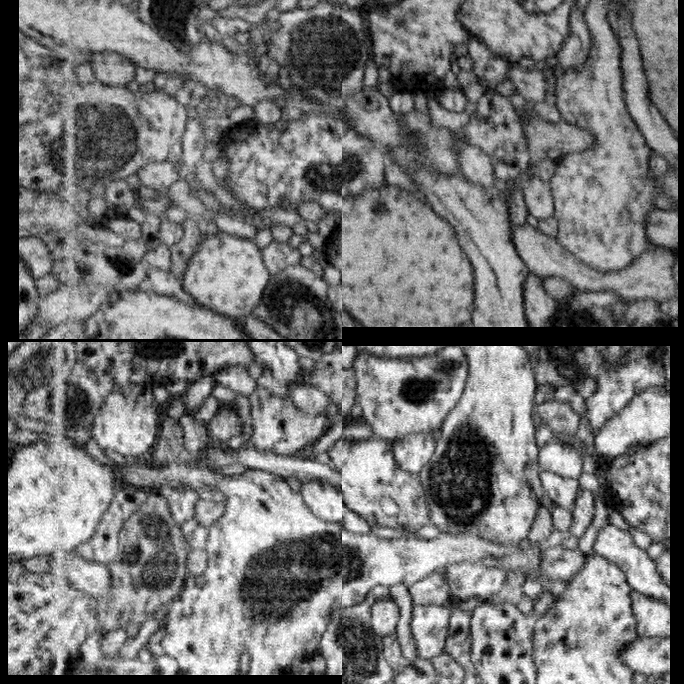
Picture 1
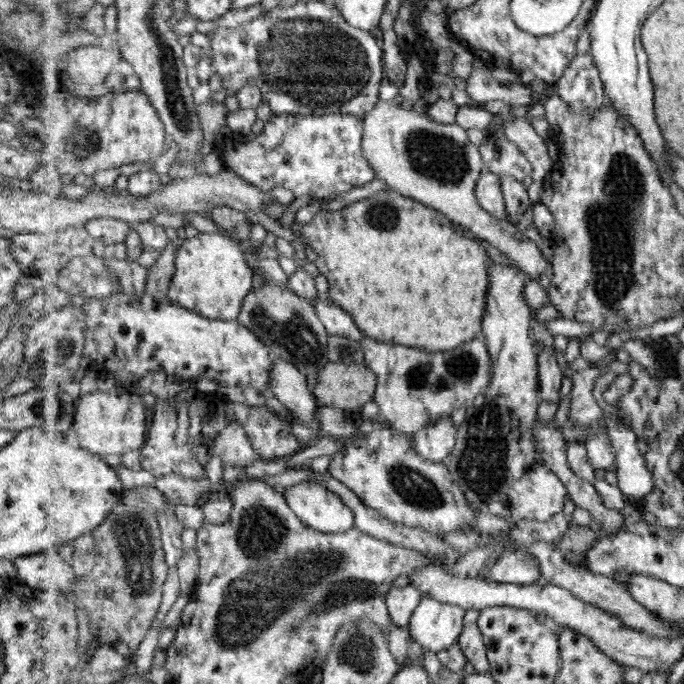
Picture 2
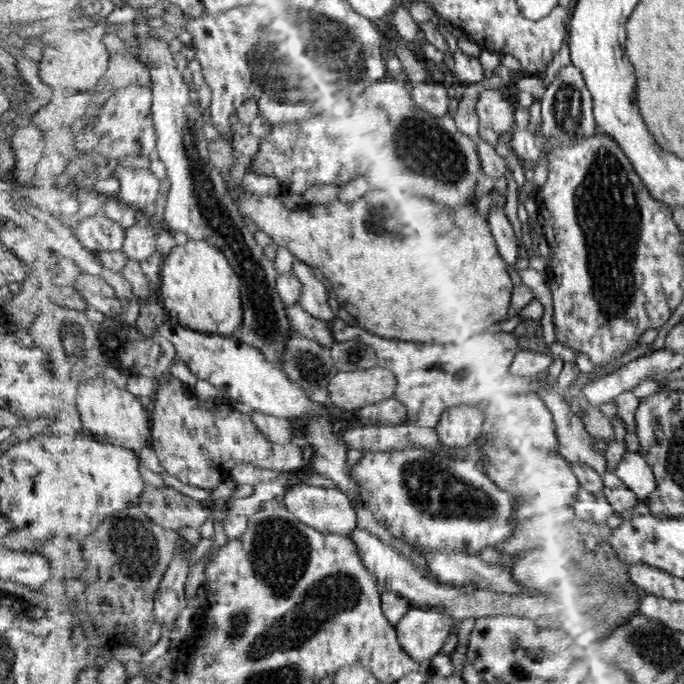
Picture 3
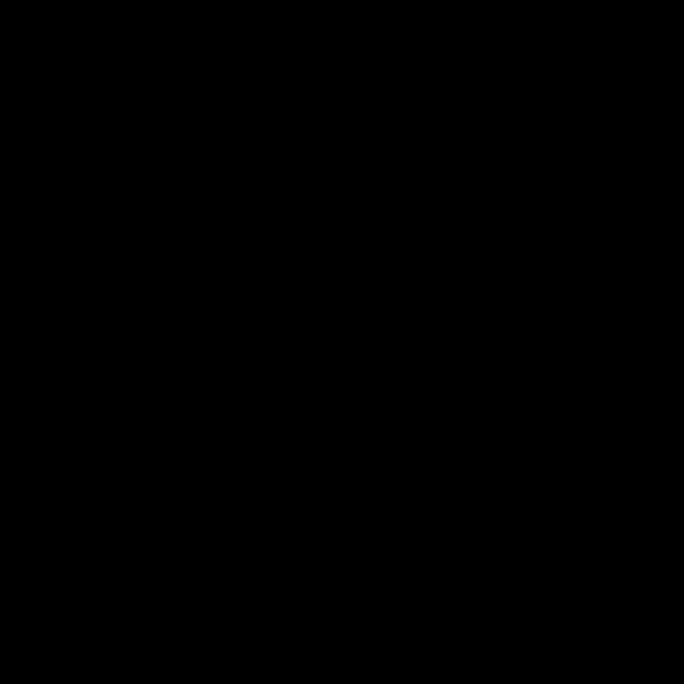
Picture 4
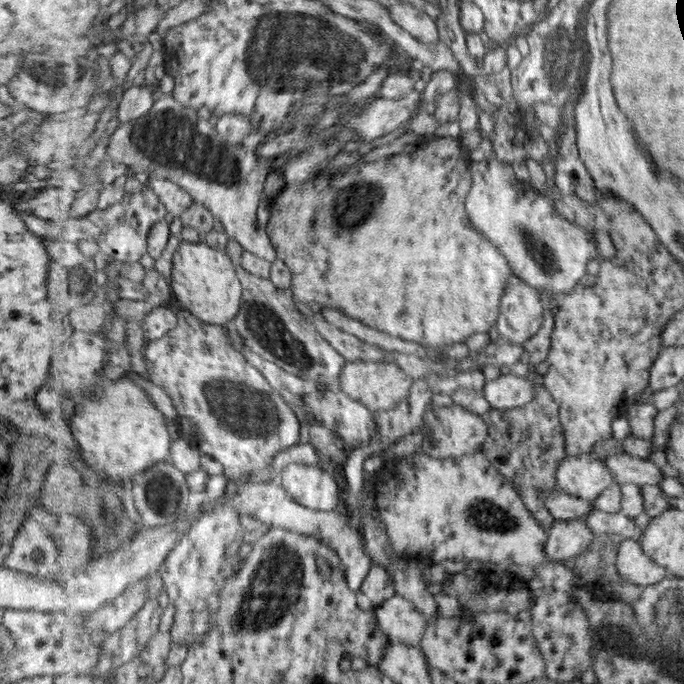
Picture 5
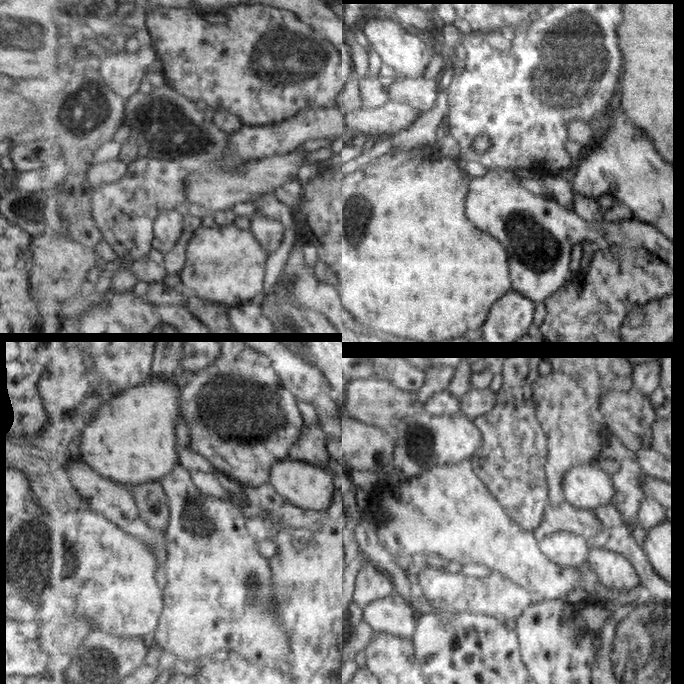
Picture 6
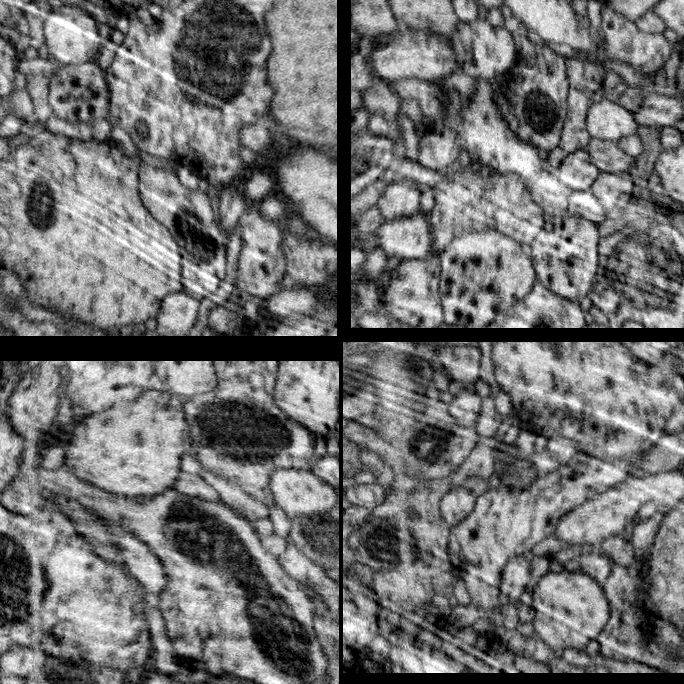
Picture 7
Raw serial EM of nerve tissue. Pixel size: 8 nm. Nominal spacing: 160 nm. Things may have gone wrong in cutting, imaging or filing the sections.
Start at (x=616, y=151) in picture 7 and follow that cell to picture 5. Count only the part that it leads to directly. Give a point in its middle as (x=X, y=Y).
(x=565, y=507)

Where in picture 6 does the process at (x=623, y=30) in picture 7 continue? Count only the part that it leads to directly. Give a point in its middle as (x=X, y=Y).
(x=631, y=415)

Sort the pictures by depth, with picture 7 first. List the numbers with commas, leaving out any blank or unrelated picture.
7, 6, 5, 3, 2, 1

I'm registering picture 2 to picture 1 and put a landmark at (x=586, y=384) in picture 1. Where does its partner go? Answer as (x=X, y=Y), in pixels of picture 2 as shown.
(x=601, y=380)

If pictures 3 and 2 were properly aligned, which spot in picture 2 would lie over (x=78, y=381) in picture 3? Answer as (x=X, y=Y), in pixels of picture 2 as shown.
(x=66, y=380)

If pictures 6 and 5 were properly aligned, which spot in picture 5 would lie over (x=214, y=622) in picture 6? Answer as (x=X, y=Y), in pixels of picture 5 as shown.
(x=208, y=620)

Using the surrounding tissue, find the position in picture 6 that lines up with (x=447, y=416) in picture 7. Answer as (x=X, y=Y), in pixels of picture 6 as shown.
(x=103, y=77)

